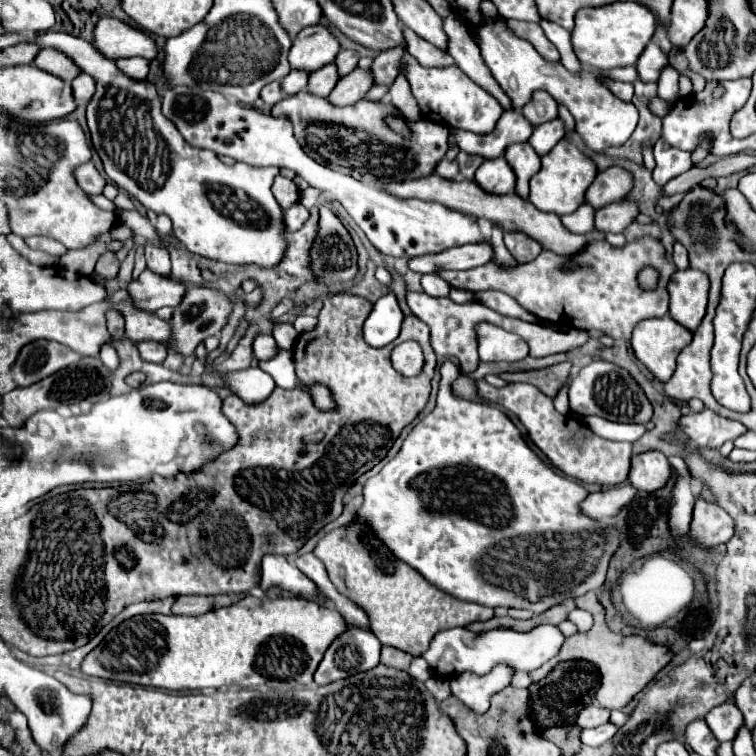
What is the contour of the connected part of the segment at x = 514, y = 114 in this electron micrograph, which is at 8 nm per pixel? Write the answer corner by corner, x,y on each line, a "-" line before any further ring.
515,109
503,111
499,123
495,125
495,131
487,135
475,135
471,131
457,129
453,131
453,141
459,145
461,151
469,155
481,155
485,159
495,159
505,153
505,149
511,143
523,143
533,133
533,123

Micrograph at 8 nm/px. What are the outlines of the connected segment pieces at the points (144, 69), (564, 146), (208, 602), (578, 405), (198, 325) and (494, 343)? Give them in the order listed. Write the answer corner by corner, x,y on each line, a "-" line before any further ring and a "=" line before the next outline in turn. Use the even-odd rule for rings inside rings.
129,57
129,59
117,59
117,67
129,75
131,79
145,79
149,73
149,61
143,57
=
563,137
547,155
541,157
541,171
529,179
529,189
531,189
529,201
537,209
557,213
559,217
573,213
579,205
585,203
585,191
593,183
595,175
597,175
595,163
587,155
583,155
569,141
569,137
=
187,595
177,597
177,603
173,605
175,615
203,615
213,609
221,609
231,605
233,599
229,595
=
593,361
571,379
569,403
571,403
571,411
581,417
599,415
603,419
619,421
619,423
649,423
653,415
653,407
649,399
645,397
639,383
635,383
631,373
619,369
609,361
=
191,285
187,289
183,303
179,307
175,307
175,311
173,311
171,325
173,325
173,333
175,333
175,343
167,343
167,347
175,349
183,355
191,355
203,339
217,335
227,325
231,311
233,311
233,303
229,301
229,295
225,295
217,289
211,289
211,287
=
491,323
477,325
477,351
483,362
515,362
529,355
529,347
519,335

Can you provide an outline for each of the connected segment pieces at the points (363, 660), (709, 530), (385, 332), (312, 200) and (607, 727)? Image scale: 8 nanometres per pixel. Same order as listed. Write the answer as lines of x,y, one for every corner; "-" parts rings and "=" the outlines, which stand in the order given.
349,625
347,631
325,651
325,657
315,671
315,683
327,685
361,671
369,671
379,665
379,651
381,643
371,631
=
697,499
691,523
691,537
699,545
713,547
719,543
727,543
733,537
733,533
735,523
731,521
731,515
727,511
723,511
719,505
=
389,291
373,305
373,311
365,321
365,341
373,347
389,345
391,341
397,339
401,331
401,321
403,313
399,309
397,297
395,293
=
307,187
305,191
301,191
301,203
307,207
307,209
311,209
315,203
319,203
319,197
321,197
323,193
319,191
319,189
315,189
315,187
=
605,723
605,725
599,725
595,729
583,729
581,733
581,741
583,745
589,745
589,747
599,747
603,745
605,741
609,741
615,733
617,733
617,725
613,723

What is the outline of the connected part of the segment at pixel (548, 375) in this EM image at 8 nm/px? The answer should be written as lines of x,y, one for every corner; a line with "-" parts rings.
571,361
553,365
553,367
545,367
545,369
535,369
535,371
515,371
515,373
503,373
499,377
503,377
505,381
523,381
523,383
531,383
535,387
539,387
545,395
555,397
557,391
561,389
561,385
569,379
571,373

